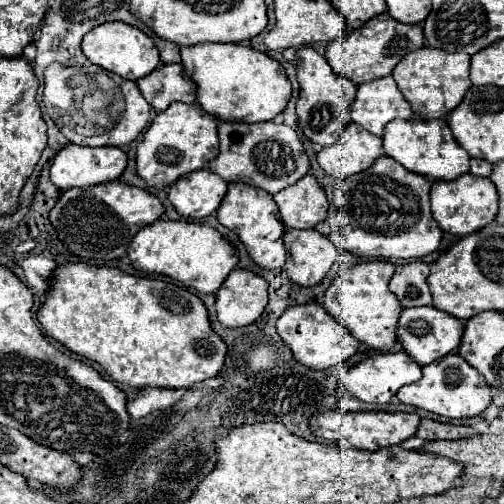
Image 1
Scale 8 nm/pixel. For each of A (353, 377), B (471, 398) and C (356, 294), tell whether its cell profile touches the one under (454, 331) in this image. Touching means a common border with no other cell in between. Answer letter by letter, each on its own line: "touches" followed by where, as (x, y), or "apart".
A: touches (411, 358)
B: touches (438, 359)
C: touches (396, 324)

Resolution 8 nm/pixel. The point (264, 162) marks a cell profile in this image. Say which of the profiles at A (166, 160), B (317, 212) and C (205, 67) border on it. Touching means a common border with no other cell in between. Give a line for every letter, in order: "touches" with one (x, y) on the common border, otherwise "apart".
A: touches (218, 145)
B: touches (291, 184)
C: touches (245, 120)

